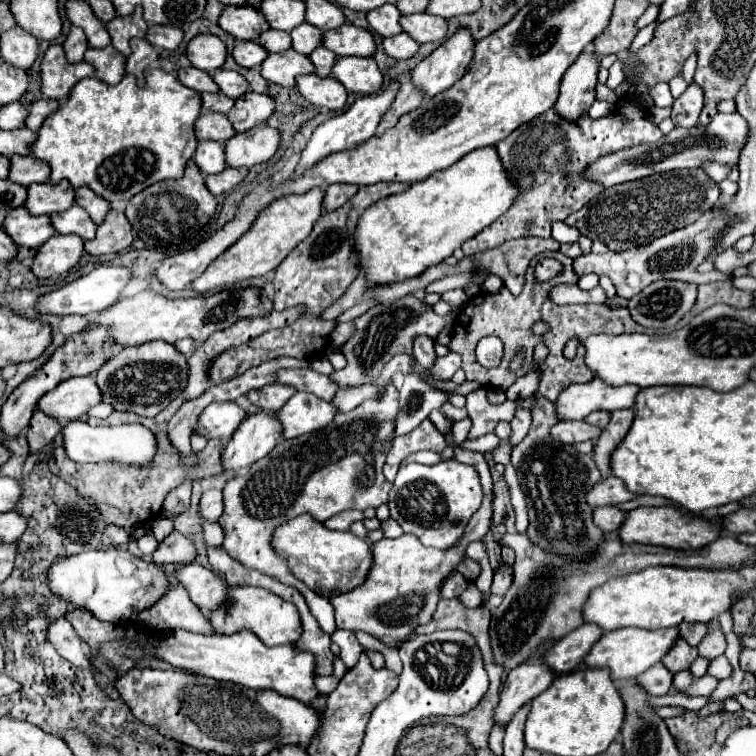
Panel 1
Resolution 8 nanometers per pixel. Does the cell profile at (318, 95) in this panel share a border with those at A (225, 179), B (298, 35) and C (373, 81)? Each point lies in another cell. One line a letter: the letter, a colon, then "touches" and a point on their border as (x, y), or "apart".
A: apart
B: apart
C: touches (341, 83)

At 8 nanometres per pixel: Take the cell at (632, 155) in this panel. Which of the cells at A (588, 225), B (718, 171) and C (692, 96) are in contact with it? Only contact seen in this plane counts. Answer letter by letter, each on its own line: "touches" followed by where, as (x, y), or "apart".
A: touches (653, 174)
B: touches (718, 163)
C: touches (686, 127)

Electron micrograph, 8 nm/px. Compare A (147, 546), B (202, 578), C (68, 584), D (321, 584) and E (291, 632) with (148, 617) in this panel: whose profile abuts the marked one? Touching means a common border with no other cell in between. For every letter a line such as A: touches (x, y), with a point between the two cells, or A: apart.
A: apart
B: touches (190, 598)
C: touches (153, 603)
D: apart
E: touches (209, 621)

